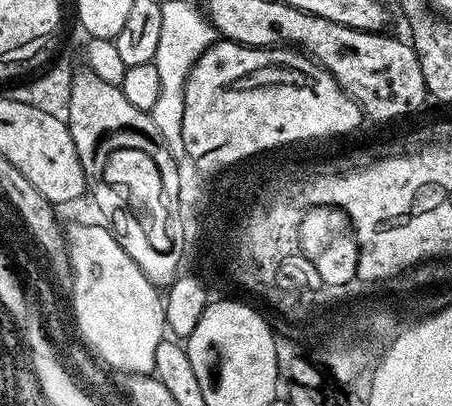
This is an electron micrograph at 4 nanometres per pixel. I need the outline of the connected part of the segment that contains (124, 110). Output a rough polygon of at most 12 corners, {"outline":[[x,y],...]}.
{"outline":[[76,71],[65,123],[81,166],[154,149],[151,112],[120,85]]}

